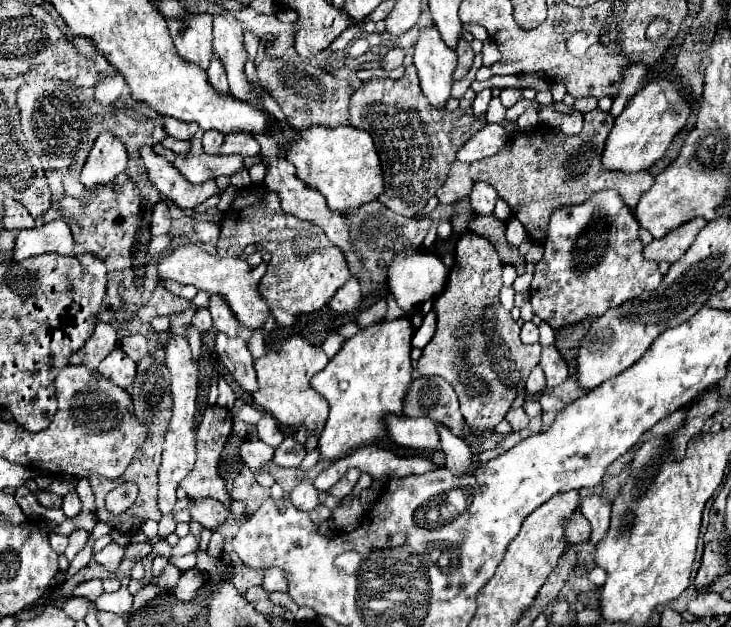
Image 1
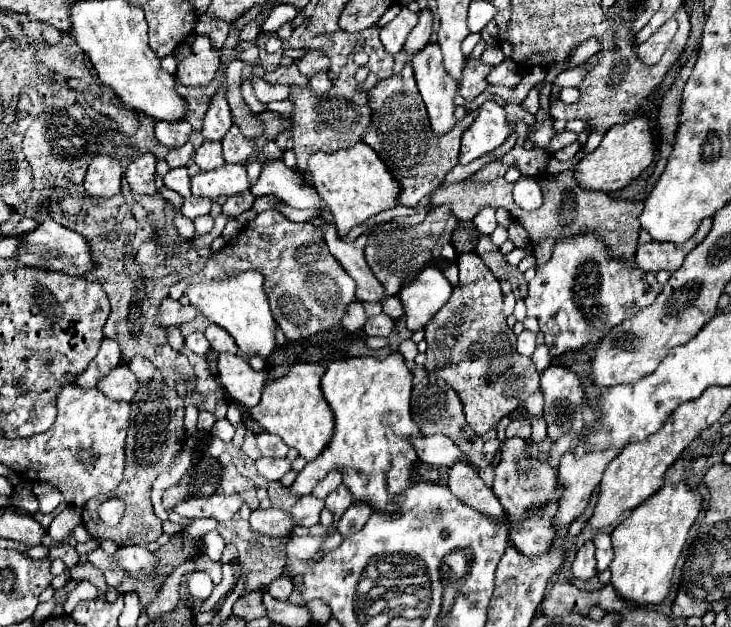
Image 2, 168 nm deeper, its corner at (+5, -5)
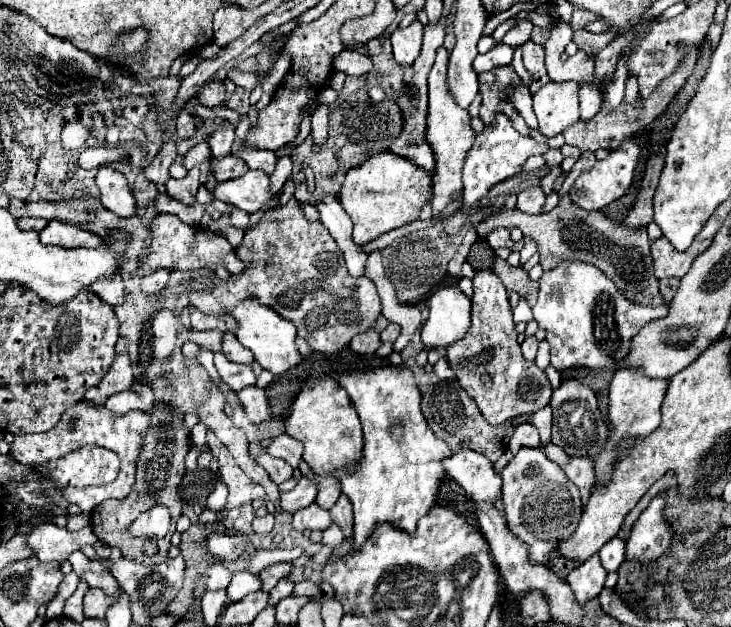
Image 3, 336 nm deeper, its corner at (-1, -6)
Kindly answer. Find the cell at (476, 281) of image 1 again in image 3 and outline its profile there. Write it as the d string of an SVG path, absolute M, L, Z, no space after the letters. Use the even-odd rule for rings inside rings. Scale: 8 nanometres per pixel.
M476 272L472 282L472 326L466 338L446 350L450 368L468 396L476 400L480 412L490 424L502 424L514 416L534 414L550 404L550 380L544 370L540 370L534 362L524 360L520 352L504 284L494 272Z

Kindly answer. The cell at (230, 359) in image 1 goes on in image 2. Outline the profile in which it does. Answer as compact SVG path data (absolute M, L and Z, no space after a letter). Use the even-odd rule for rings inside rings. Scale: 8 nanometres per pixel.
M220 353L218 357L218 377L230 399L244 407L254 407L260 403L260 391L264 387L264 373L254 371L248 361L234 353Z

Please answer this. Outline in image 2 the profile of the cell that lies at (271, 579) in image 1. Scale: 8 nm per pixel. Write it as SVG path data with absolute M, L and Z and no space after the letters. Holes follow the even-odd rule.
M278 577L278 579L274 579L270 585L268 585L268 593L270 595L274 595L276 599L288 599L290 597L290 593L292 593L292 581L288 579L288 577Z

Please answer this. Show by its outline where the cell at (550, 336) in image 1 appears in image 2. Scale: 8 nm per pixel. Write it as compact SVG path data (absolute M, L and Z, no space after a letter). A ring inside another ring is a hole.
M538 345L538 349L532 353L532 361L534 361L538 371L544 371L550 365L550 361L552 361L548 347L546 345Z

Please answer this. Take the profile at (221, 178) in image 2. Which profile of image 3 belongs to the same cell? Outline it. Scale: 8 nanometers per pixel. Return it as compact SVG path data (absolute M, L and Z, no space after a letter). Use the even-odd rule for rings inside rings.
M248 170L240 178L218 184L214 188L214 198L254 214L262 210L270 200L274 200L276 194L270 192L270 176L266 176L266 172Z

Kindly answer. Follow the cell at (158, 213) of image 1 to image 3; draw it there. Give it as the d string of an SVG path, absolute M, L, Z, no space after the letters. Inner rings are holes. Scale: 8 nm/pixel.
M158 270L158 272L154 272L152 276L142 278L142 290L144 290L144 294L154 296L154 294L158 294L160 290L164 290L164 288L166 288L166 282L168 282L168 274L170 274L170 272L166 272L166 270Z

